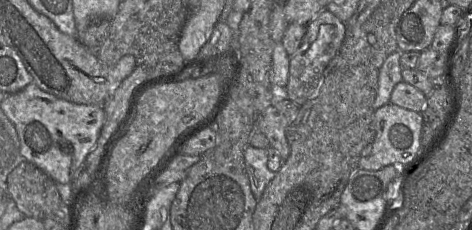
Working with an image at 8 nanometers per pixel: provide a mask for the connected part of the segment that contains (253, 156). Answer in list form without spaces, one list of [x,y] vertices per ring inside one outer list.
[[[248,145],[244,150],[244,159],[251,190],[259,200],[276,172],[271,171],[267,166],[268,152],[265,148]]]

